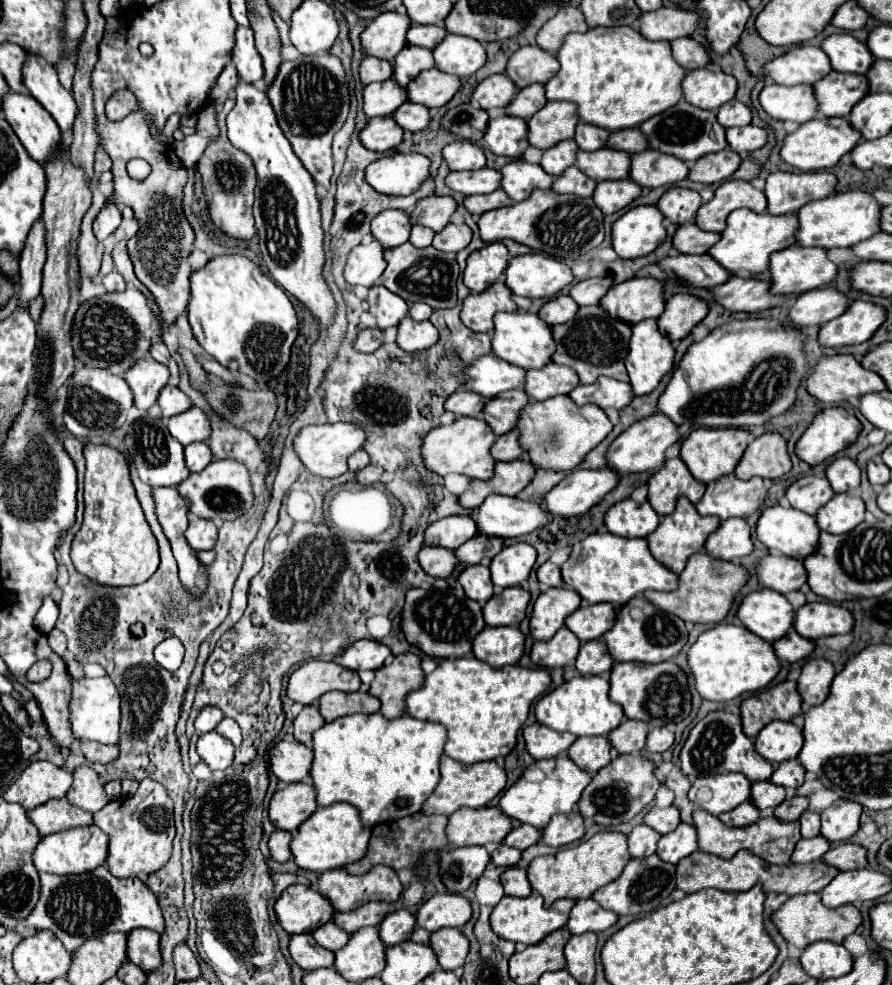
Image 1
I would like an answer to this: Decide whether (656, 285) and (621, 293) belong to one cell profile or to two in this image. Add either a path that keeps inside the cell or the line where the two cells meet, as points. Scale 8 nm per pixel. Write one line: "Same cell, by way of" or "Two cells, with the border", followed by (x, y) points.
Same cell, by way of (623, 290)

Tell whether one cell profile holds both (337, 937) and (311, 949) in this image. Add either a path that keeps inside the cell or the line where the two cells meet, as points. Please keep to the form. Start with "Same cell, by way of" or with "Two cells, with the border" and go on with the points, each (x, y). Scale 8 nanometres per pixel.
Two cells, with the border (312, 933), (312, 936), (316, 939), (316, 942), (318, 942), (318, 944), (321, 944), (324, 948), (327, 948), (328, 950), (333, 950), (335, 953)

